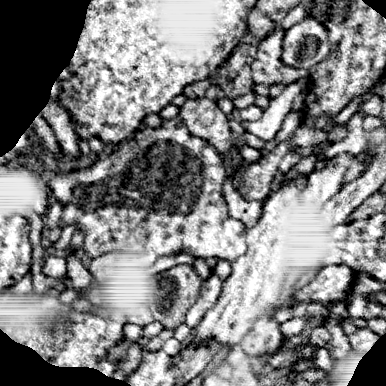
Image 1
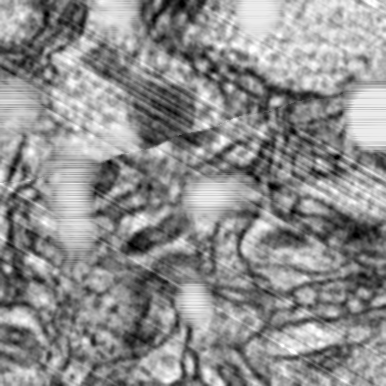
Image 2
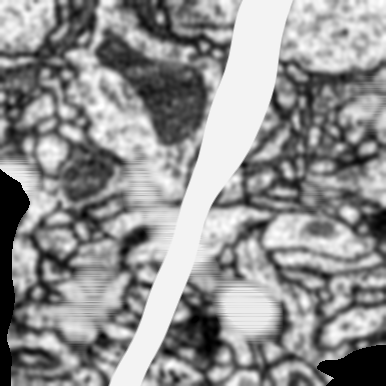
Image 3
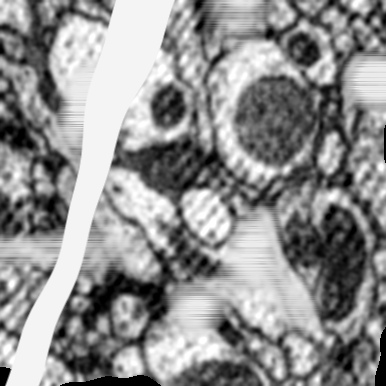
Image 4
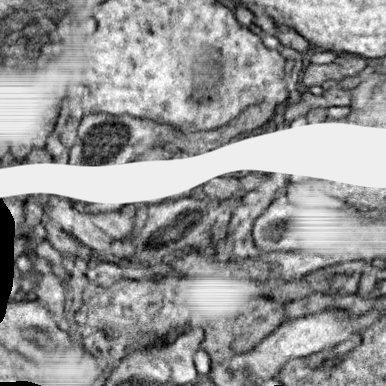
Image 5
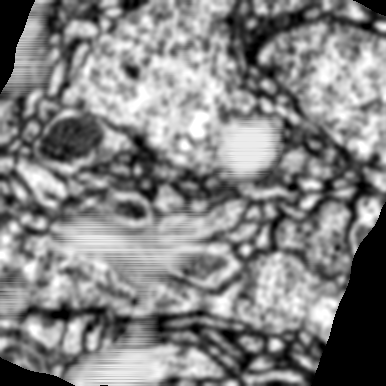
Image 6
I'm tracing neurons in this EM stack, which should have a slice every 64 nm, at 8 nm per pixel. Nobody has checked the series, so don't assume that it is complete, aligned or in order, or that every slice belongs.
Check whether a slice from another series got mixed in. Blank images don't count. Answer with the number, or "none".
4

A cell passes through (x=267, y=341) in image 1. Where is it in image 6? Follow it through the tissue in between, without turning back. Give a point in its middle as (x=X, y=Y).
(x=36, y=221)

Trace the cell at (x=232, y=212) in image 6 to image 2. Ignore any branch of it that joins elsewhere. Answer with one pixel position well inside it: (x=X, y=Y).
(x=228, y=263)

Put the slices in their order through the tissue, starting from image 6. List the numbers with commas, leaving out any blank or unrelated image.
6, 5, 2, 3, 1

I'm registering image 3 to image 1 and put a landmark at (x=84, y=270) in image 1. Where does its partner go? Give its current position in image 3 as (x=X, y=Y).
(x=55, y=99)

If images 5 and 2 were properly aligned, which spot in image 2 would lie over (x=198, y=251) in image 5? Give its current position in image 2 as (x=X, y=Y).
(x=184, y=256)

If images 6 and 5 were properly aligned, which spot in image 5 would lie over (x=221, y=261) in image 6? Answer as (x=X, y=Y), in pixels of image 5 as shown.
(x=288, y=221)

